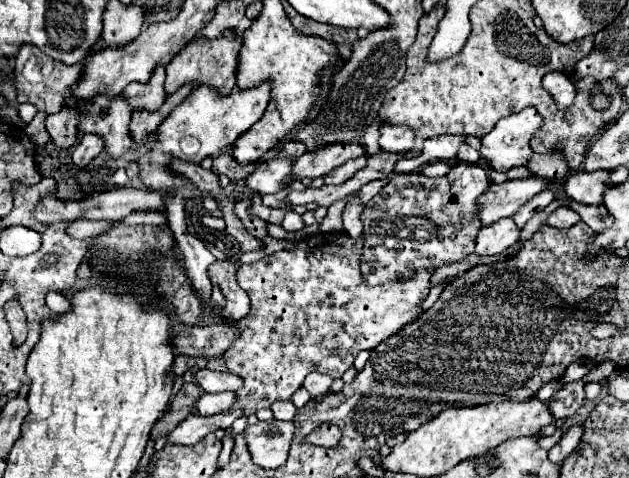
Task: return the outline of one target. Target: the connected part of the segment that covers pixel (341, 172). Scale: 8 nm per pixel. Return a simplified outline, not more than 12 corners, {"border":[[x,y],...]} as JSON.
{"border":[[356,157],[322,177],[326,185],[348,181],[366,165],[366,157]]}

